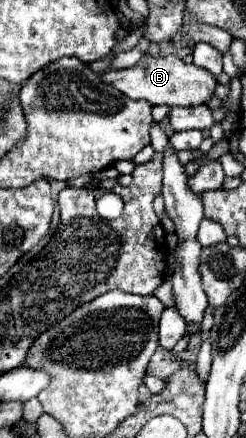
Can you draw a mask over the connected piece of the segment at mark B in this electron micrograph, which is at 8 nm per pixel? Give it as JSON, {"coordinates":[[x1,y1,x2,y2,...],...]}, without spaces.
{"coordinates":[[175,55,147,57,131,69,117,69,105,73,103,81,115,85,129,99,145,99,151,105,167,105,167,107,205,105,215,95,217,87,217,79,209,71,195,65,185,65]]}

